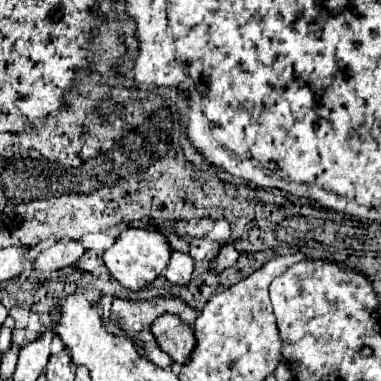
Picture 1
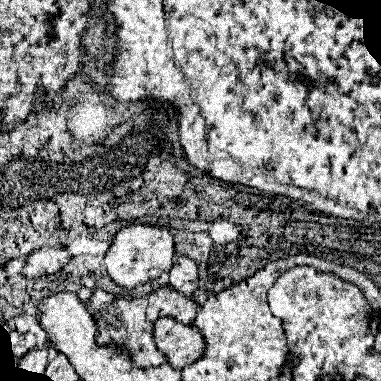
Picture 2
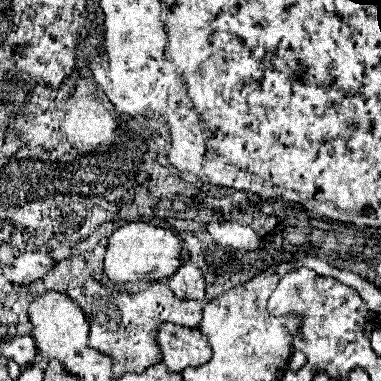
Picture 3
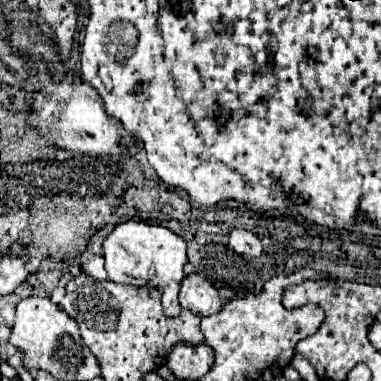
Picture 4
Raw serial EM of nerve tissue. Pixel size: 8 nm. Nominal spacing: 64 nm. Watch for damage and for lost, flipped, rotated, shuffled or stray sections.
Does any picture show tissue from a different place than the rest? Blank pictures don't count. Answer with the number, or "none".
none

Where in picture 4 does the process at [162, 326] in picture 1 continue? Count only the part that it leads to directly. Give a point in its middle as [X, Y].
[189, 362]

